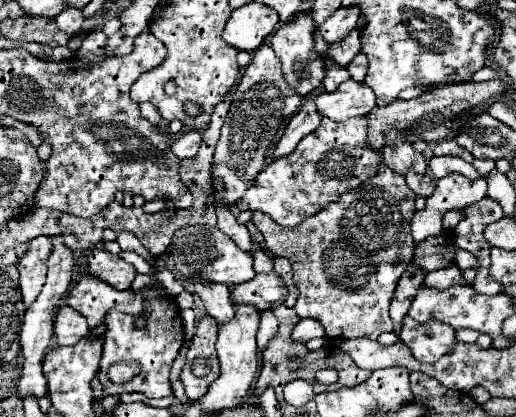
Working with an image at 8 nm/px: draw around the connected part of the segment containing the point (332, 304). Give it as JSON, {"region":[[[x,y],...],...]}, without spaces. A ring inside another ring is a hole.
{"region":[[[380,164],[376,176],[362,182],[352,192],[344,192],[336,202],[330,202],[318,214],[306,218],[294,228],[280,228],[262,212],[254,212],[252,221],[262,232],[268,250],[274,256],[288,258],[294,270],[294,280],[300,290],[296,312],[300,318],[318,320],[328,338],[370,338],[376,340],[382,332],[392,332],[394,324],[388,316],[390,298],[402,276],[412,262],[414,240],[410,236],[410,220],[414,216],[416,194],[406,186],[402,174]]]}

